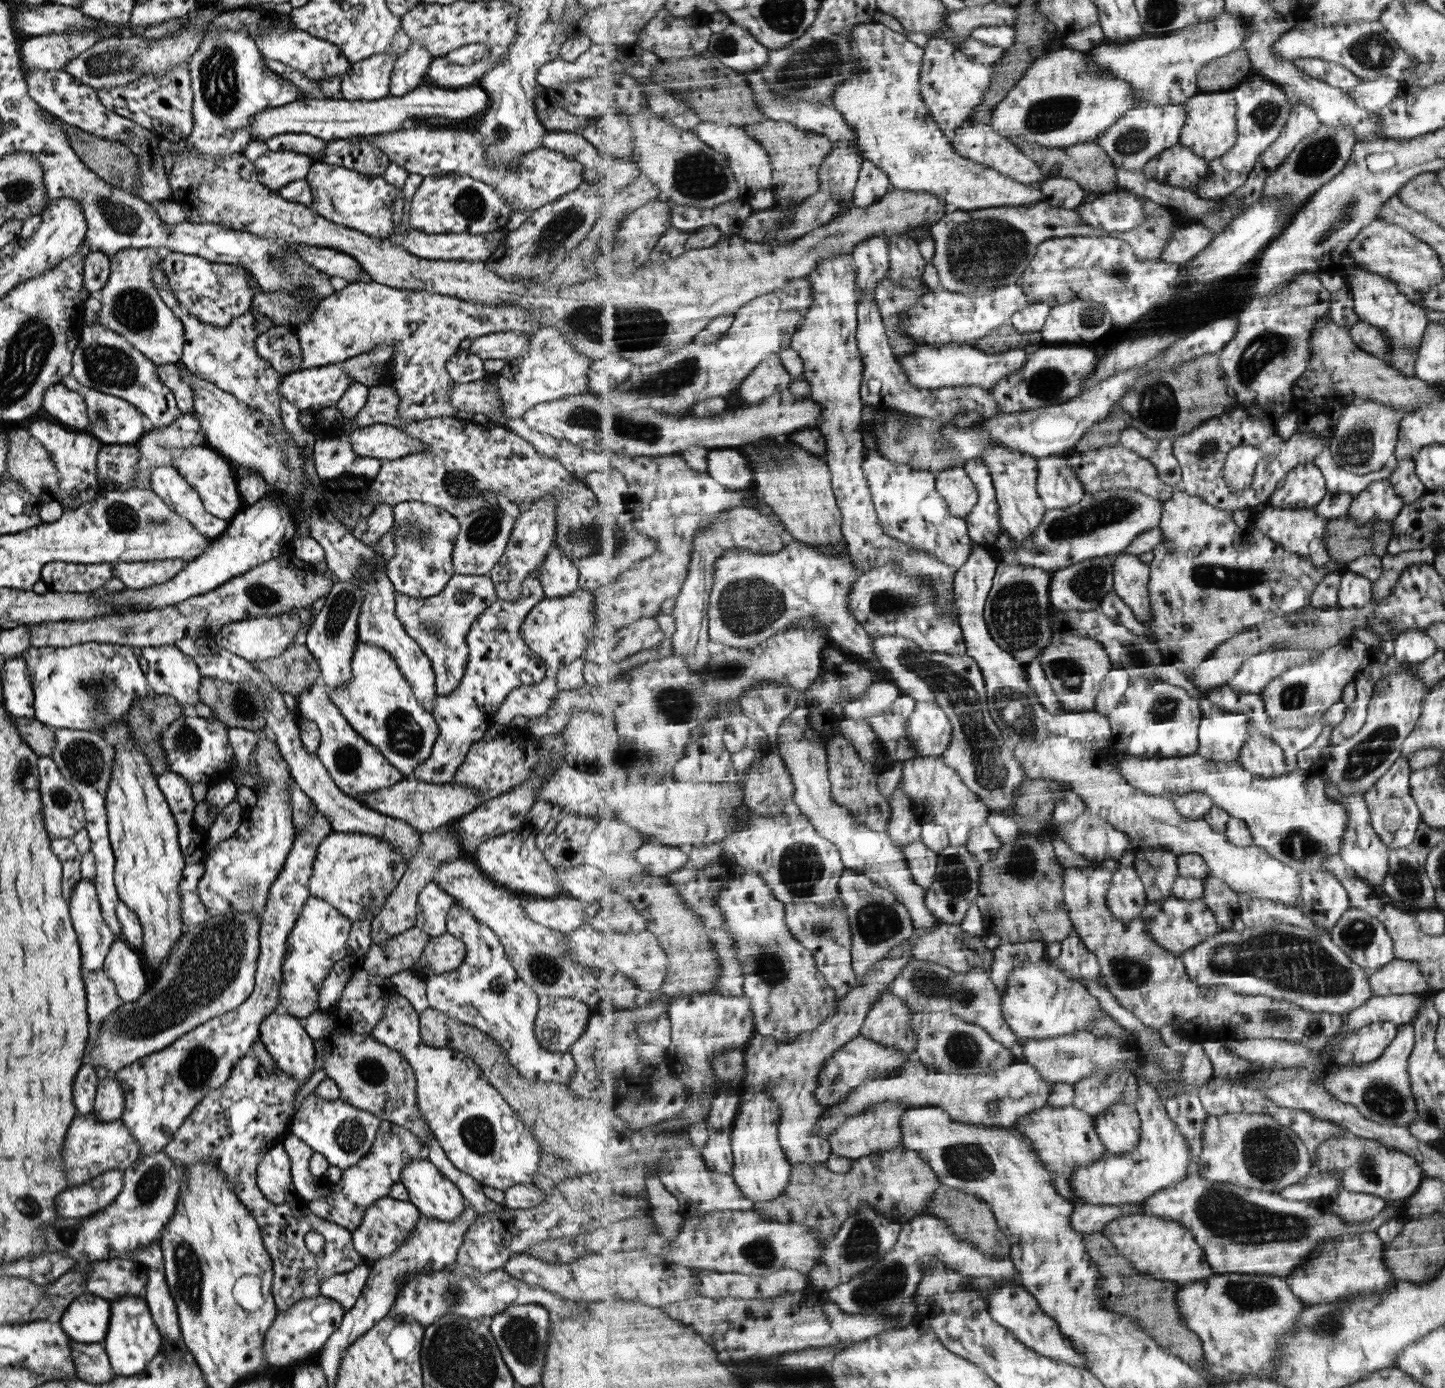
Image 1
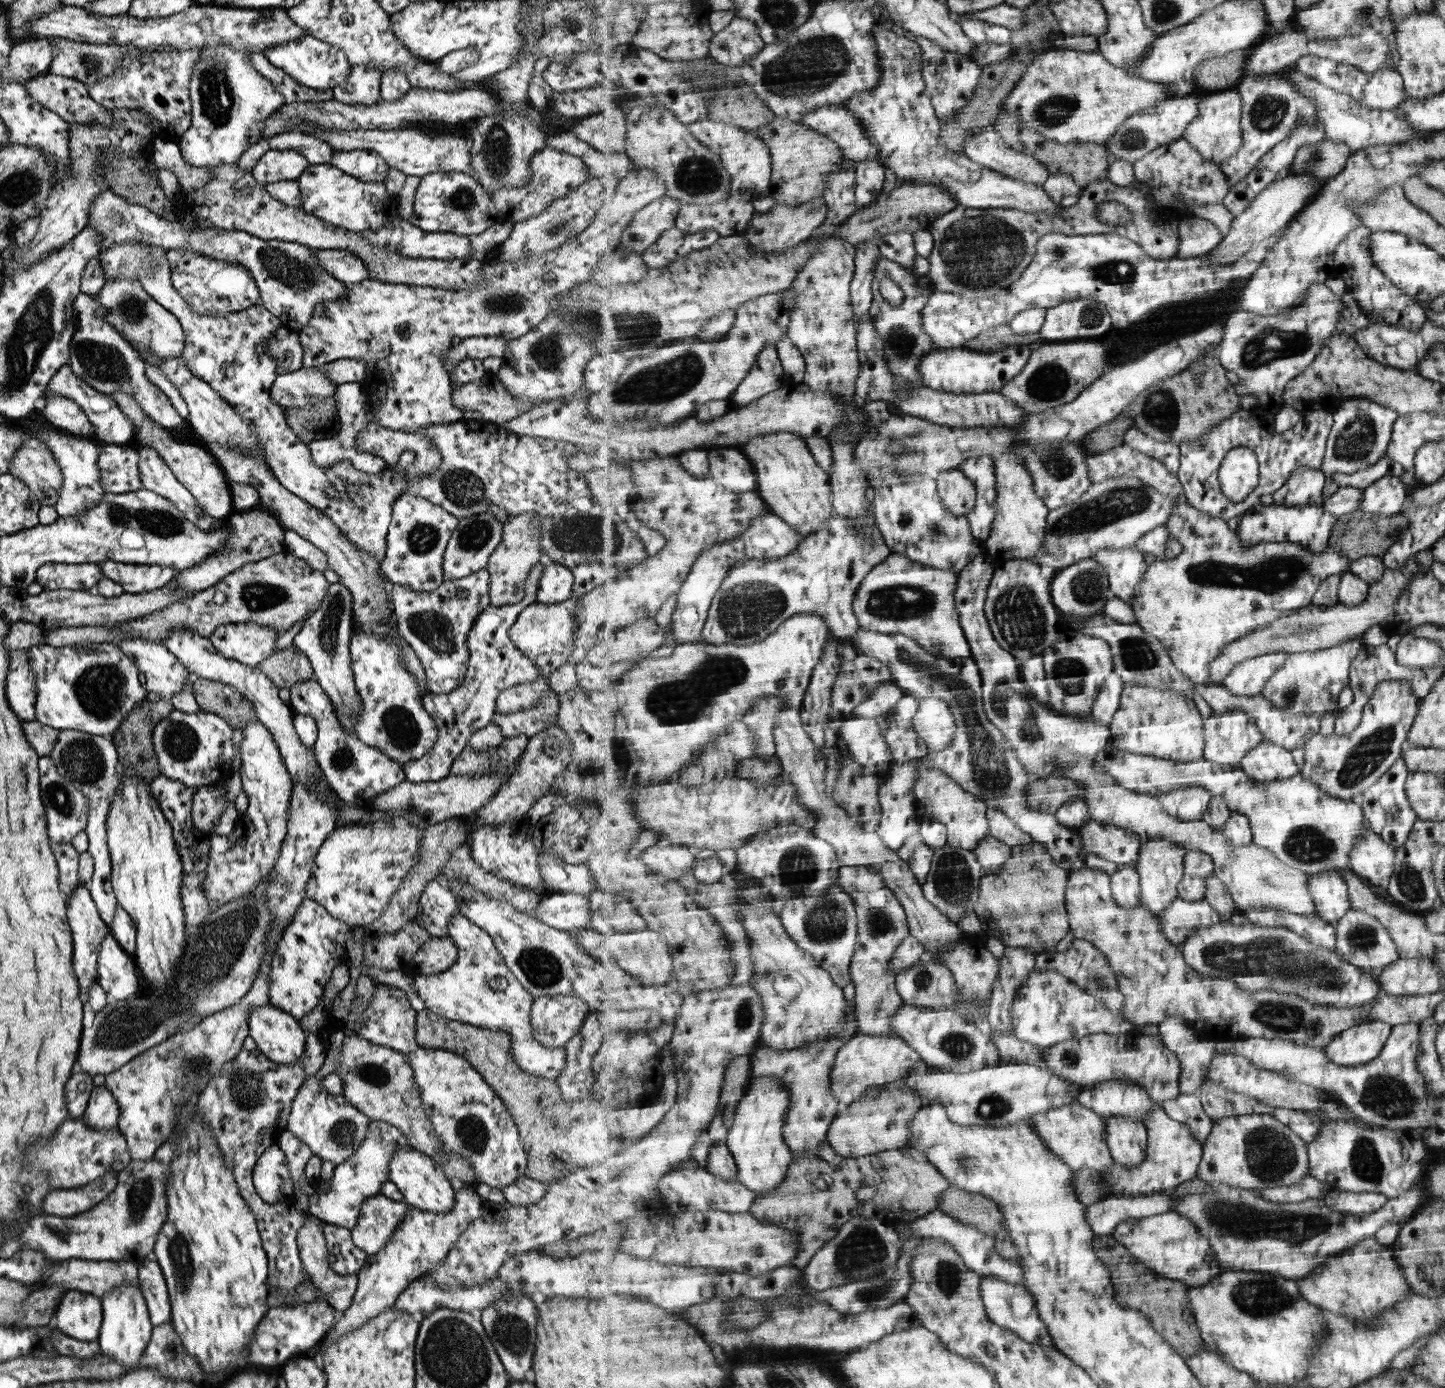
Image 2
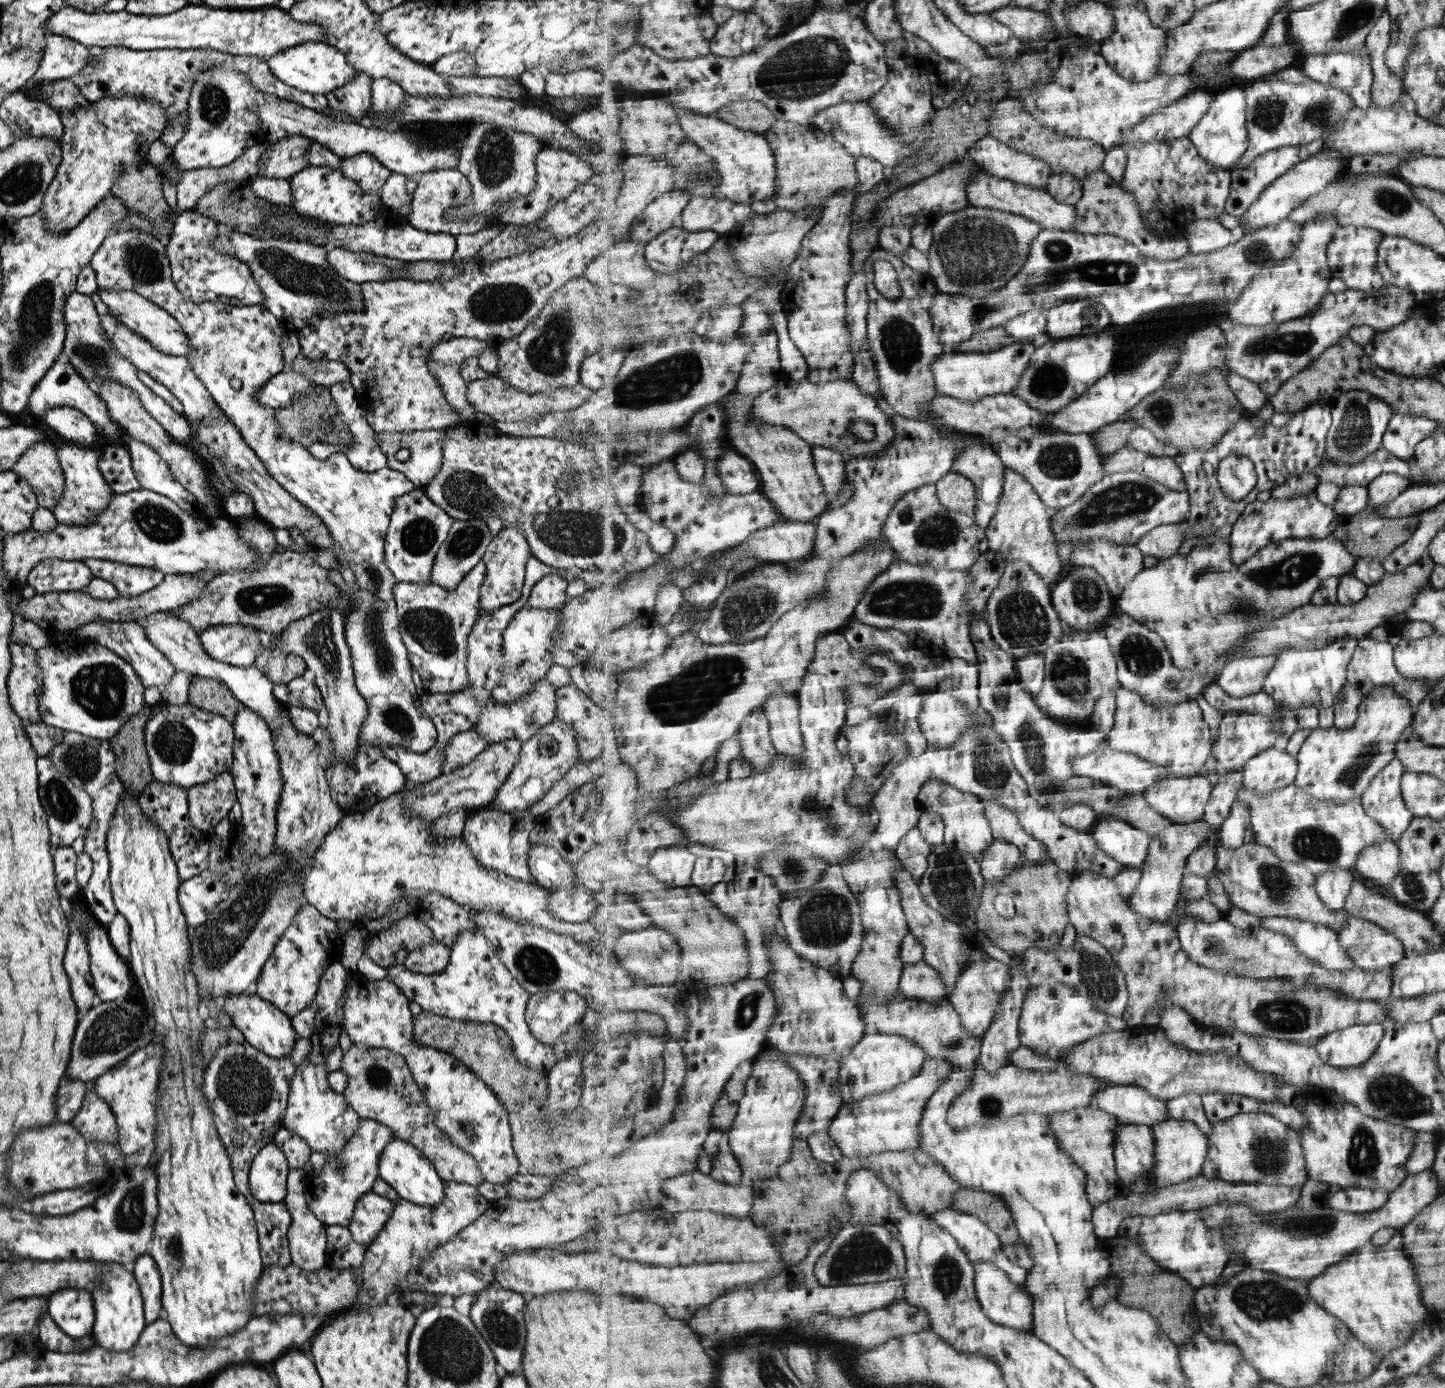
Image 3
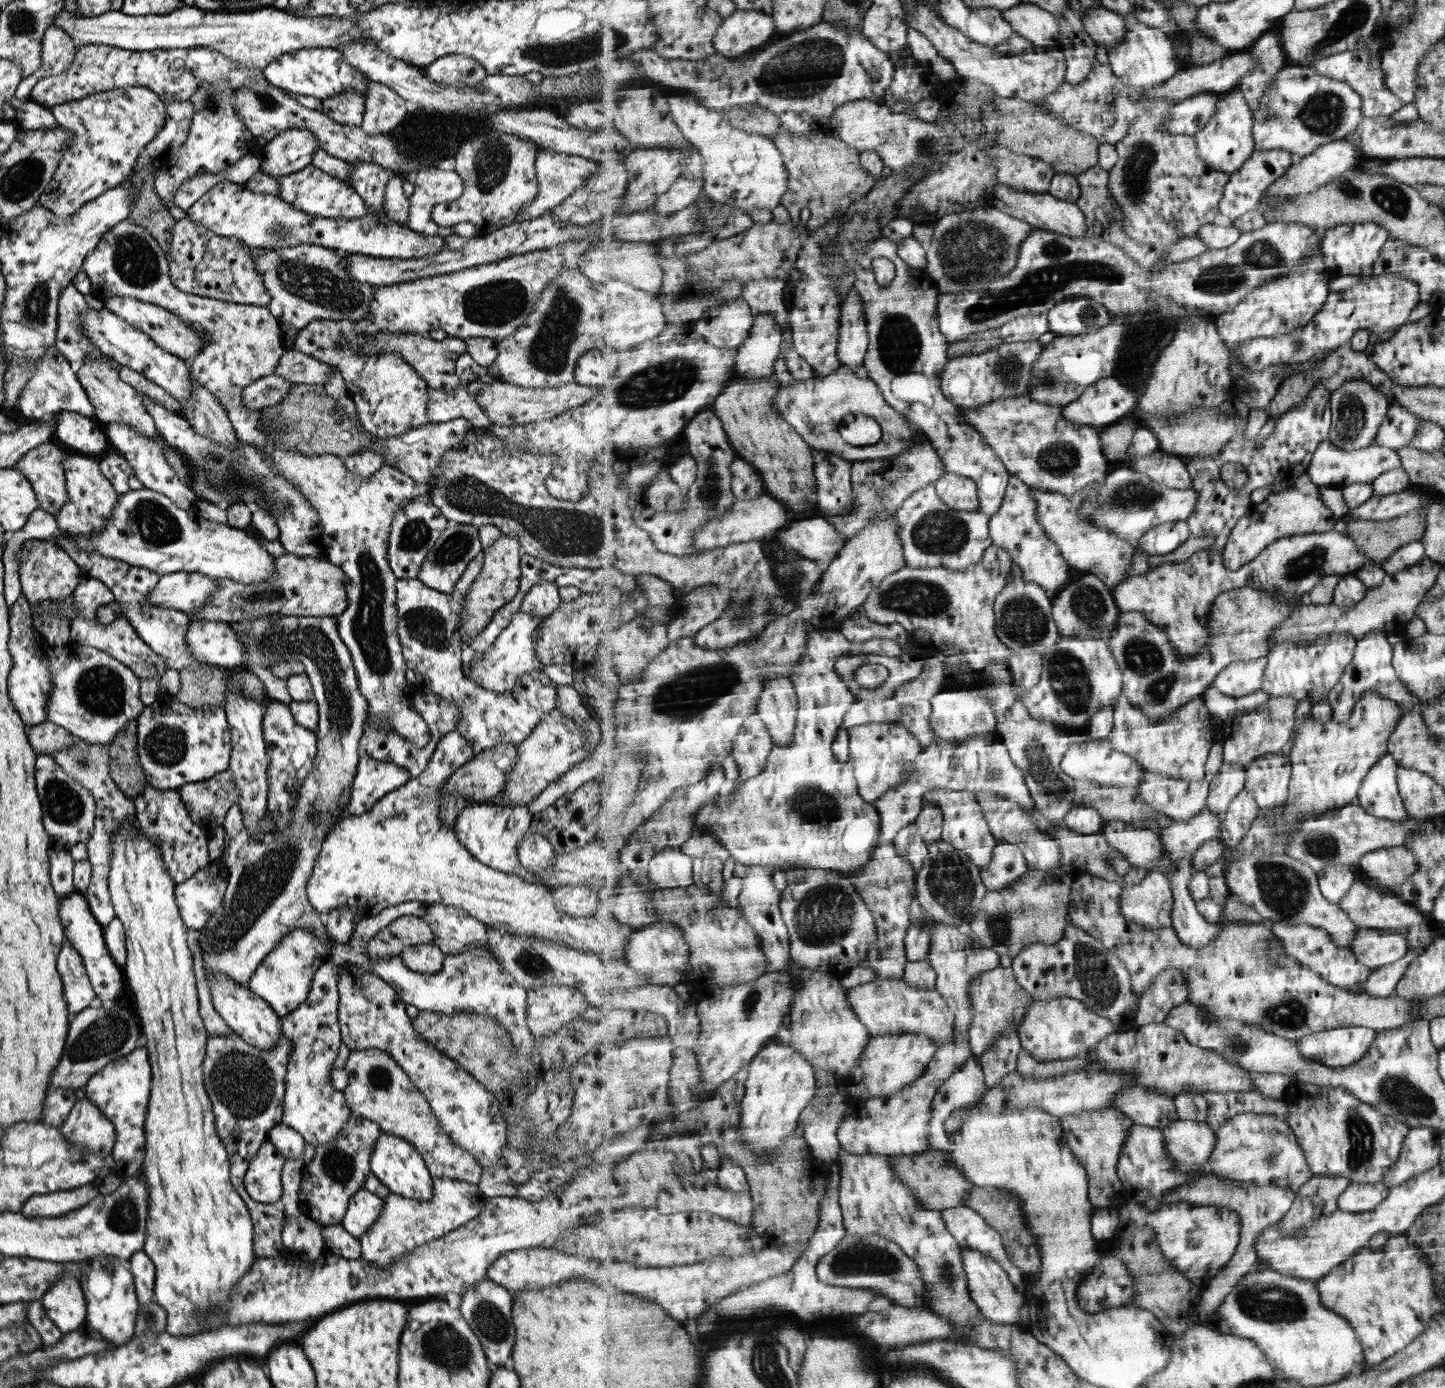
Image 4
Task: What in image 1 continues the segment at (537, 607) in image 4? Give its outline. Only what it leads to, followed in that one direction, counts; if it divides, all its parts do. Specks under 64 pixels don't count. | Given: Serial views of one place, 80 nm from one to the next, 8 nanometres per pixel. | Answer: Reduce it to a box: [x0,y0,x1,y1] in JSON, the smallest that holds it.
[536,548,578,598]

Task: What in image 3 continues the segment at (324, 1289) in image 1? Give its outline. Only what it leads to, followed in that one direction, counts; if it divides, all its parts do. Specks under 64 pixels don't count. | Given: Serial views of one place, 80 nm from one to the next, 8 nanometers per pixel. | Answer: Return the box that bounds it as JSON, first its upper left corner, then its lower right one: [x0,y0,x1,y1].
[282,1166,329,1272]

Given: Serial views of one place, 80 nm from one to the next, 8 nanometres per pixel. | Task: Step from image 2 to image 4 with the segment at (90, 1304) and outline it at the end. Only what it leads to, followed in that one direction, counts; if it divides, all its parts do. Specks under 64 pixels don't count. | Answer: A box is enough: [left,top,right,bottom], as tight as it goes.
[39,1273,86,1332]

